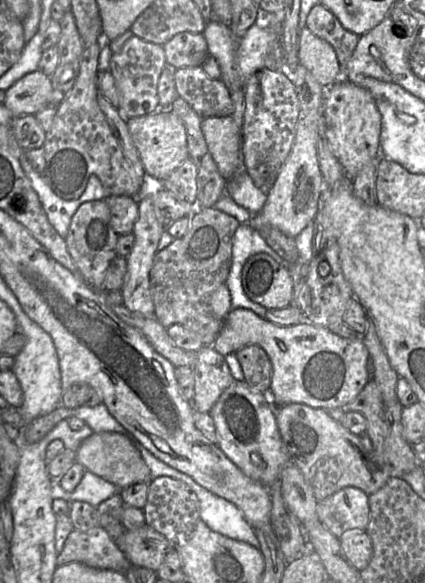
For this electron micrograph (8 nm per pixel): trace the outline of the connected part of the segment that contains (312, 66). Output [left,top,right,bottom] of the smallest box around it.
[298,27,342,87]

